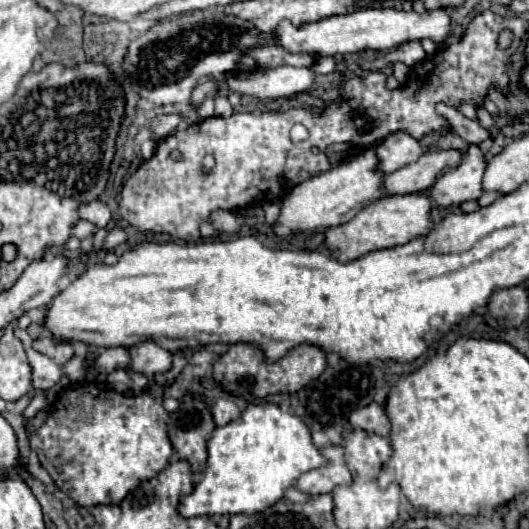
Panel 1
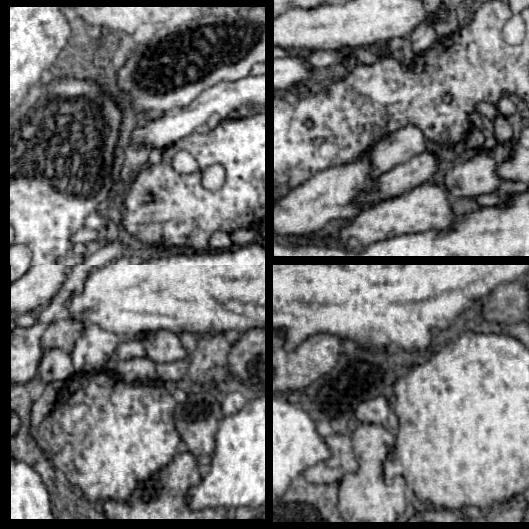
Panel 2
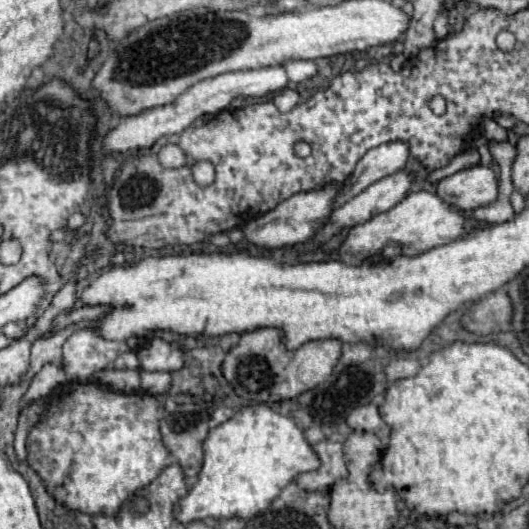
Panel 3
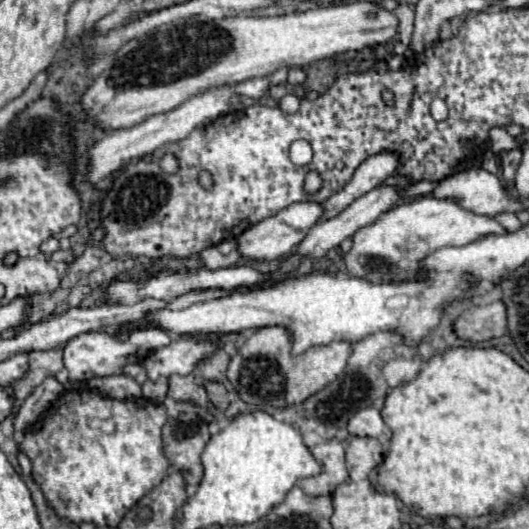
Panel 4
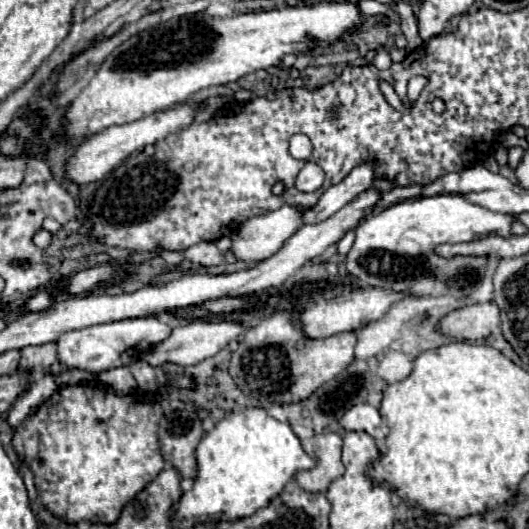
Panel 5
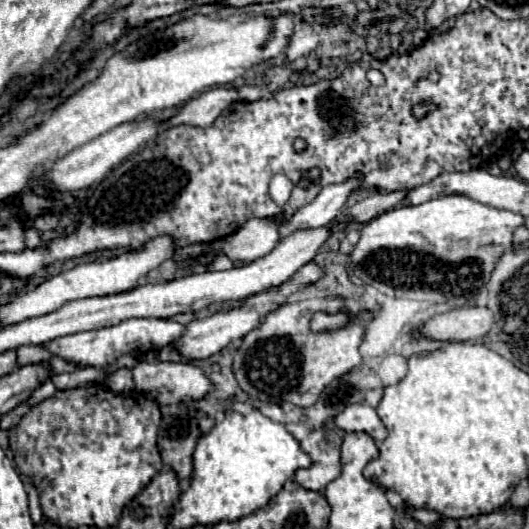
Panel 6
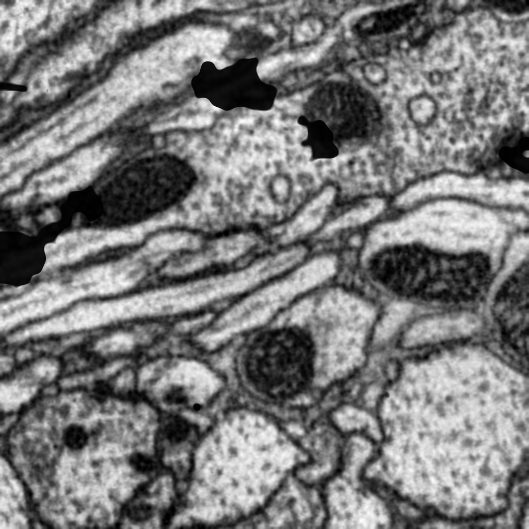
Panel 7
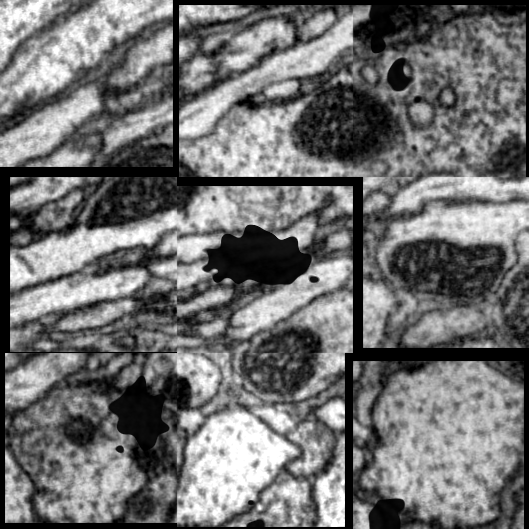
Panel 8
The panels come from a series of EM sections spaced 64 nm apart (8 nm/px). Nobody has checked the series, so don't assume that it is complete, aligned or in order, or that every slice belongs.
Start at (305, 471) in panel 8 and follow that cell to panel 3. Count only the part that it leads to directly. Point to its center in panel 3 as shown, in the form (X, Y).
(332, 470)

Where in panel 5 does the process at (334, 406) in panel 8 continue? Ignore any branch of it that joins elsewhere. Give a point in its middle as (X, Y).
(360, 418)

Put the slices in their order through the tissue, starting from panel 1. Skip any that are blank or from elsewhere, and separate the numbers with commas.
1, 2, 3, 4, 5, 6, 7, 8

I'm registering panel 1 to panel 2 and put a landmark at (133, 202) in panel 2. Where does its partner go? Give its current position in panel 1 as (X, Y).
(124, 196)

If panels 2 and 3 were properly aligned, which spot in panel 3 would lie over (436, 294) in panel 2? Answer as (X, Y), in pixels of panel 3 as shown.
(428, 302)

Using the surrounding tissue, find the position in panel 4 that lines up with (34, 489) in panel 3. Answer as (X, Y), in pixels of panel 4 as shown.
(37, 496)

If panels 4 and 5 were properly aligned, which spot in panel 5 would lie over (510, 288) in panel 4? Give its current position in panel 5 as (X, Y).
(509, 285)

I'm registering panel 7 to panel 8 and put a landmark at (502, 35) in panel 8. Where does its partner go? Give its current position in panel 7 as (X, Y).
(506, 30)

